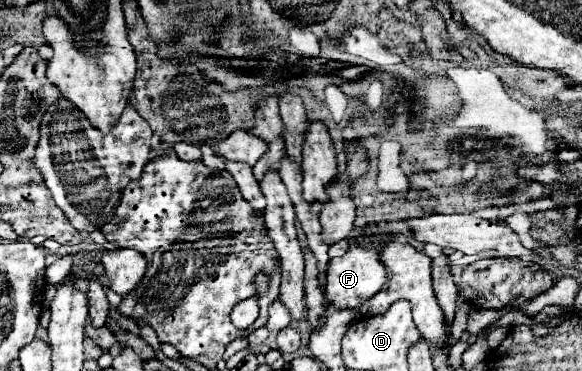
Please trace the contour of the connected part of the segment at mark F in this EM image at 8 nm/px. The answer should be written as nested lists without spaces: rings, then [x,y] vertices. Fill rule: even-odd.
[[[359,235],[347,237],[349,249],[343,257],[331,259],[325,277],[325,297],[339,309],[353,309],[371,299],[387,281],[385,263],[379,259],[385,243],[393,241],[391,235]]]

